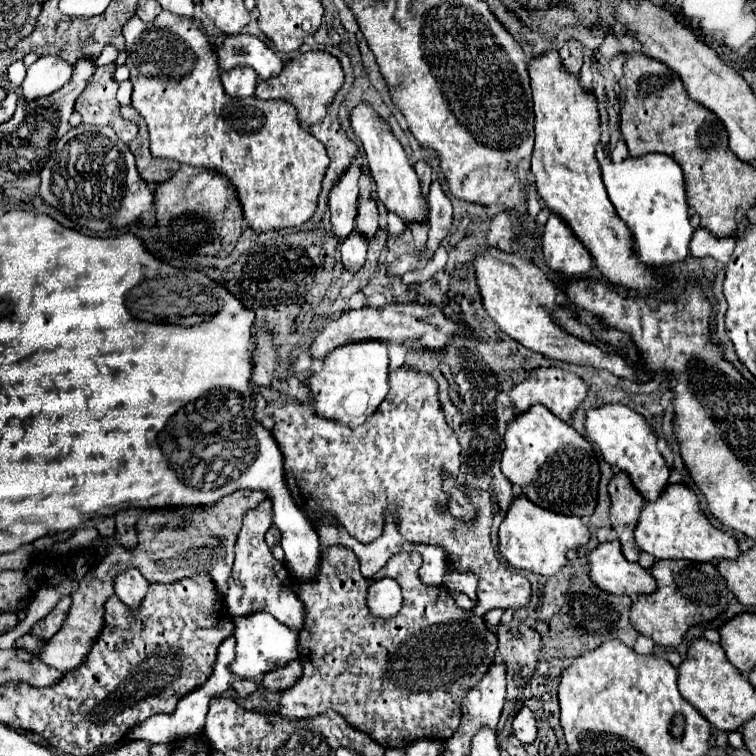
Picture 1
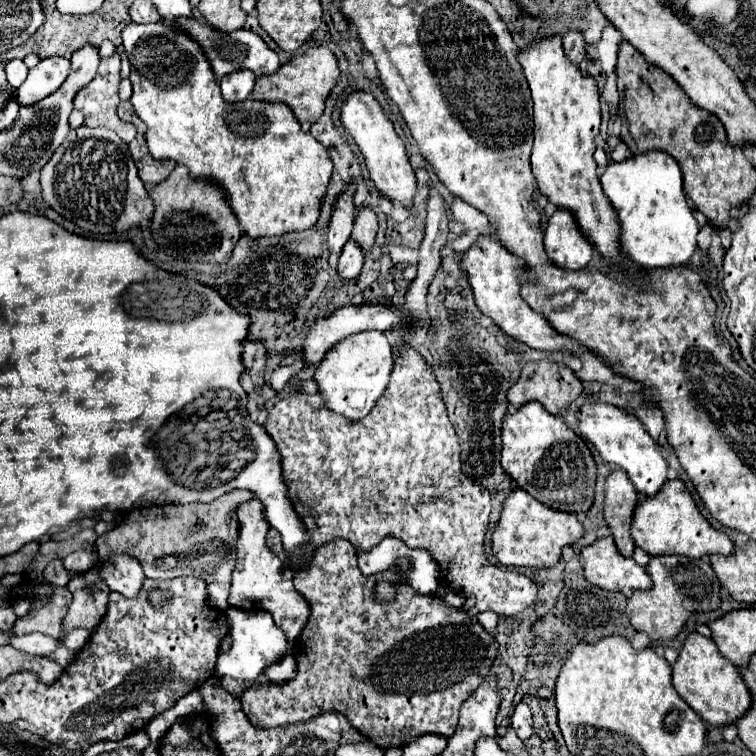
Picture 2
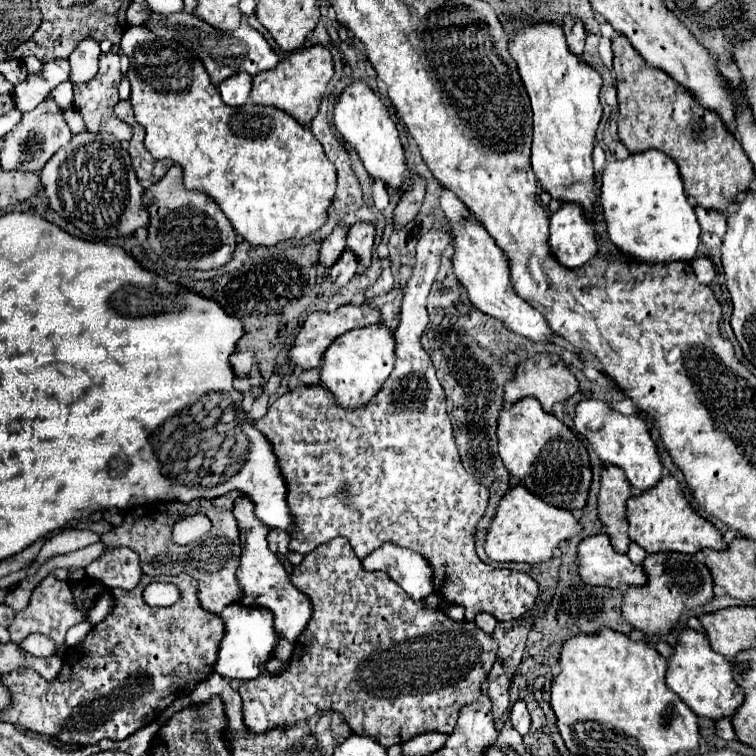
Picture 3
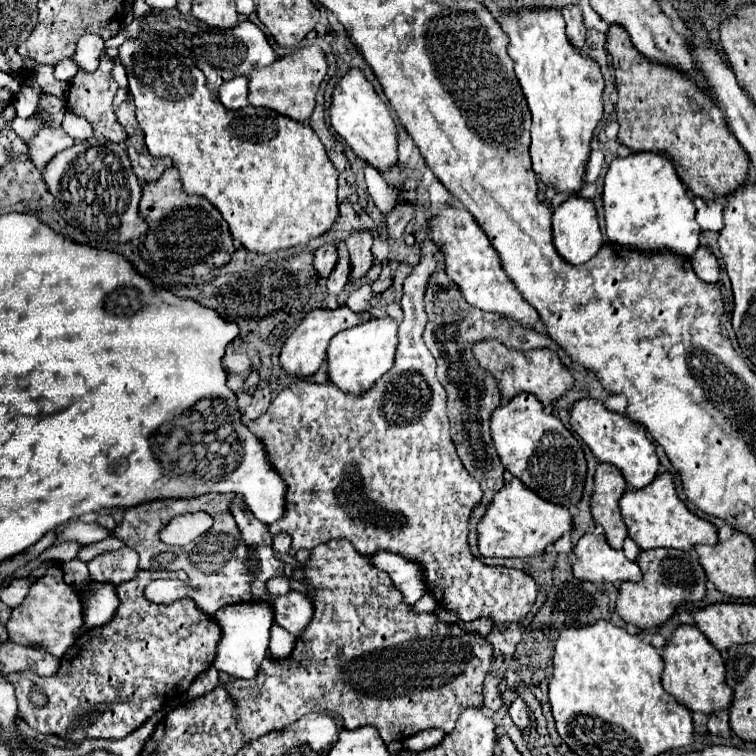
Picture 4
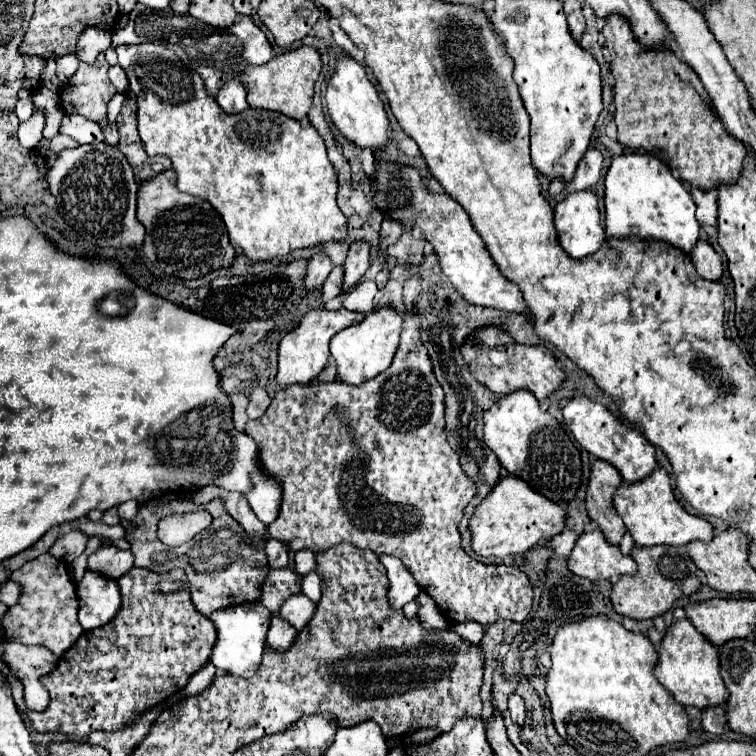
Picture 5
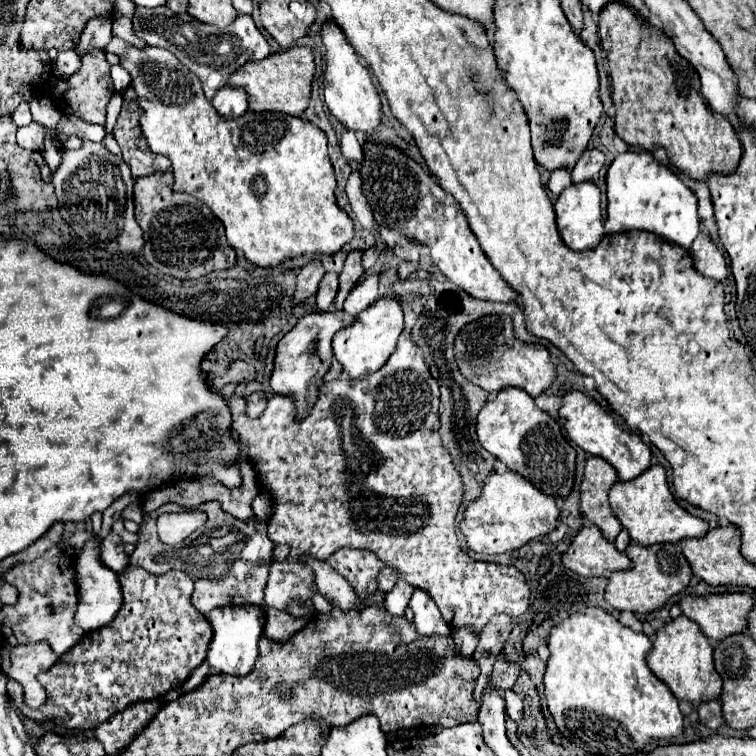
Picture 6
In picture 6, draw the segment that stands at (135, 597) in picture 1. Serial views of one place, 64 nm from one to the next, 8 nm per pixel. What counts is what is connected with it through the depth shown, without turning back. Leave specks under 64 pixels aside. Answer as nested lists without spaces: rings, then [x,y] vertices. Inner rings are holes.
[[[108,534],[100,546],[100,562],[112,572],[120,574],[128,566],[128,554],[122,548],[122,540],[116,534]]]

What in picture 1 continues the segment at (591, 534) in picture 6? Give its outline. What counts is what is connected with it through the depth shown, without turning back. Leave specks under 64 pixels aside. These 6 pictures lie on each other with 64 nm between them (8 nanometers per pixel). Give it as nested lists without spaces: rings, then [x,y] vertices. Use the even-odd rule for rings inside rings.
[[[604,542],[588,554],[592,582],[616,596],[652,594],[656,590],[654,576],[640,564],[632,564],[624,558],[620,542]]]

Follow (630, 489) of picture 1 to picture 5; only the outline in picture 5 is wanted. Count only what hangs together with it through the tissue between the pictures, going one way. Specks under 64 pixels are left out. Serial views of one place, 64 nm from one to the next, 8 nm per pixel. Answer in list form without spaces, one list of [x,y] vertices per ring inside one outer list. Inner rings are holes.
[[[596,460],[592,464],[588,494],[586,494],[586,510],[590,520],[600,526],[606,540],[616,546],[620,544],[626,532],[626,526],[612,502],[614,492],[620,484],[622,484],[622,476],[612,464],[604,460]]]

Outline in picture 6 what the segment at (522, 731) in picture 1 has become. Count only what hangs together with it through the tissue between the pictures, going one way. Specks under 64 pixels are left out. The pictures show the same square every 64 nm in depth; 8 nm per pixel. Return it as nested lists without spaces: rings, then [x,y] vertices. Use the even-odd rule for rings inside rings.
[[[506,690],[504,700],[506,700],[508,716],[510,716],[514,722],[520,722],[520,720],[522,720],[522,700],[520,700],[520,696],[518,696],[516,692],[512,692],[512,690]]]

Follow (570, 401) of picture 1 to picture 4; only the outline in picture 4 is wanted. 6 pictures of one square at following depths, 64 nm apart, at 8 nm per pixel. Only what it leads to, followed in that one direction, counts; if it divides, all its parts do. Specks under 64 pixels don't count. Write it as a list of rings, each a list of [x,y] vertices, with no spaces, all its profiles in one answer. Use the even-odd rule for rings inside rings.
[[[480,342],[474,348],[476,358],[480,362],[482,368],[488,368],[496,378],[498,378],[498,388],[502,394],[502,400],[508,402],[514,396],[528,392],[534,394],[544,406],[552,404],[554,400],[558,400],[560,396],[564,396],[572,386],[574,386],[574,378],[570,374],[570,370],[560,362],[558,354],[552,350],[532,350],[532,352],[508,352],[508,348],[504,348],[500,342]]]

